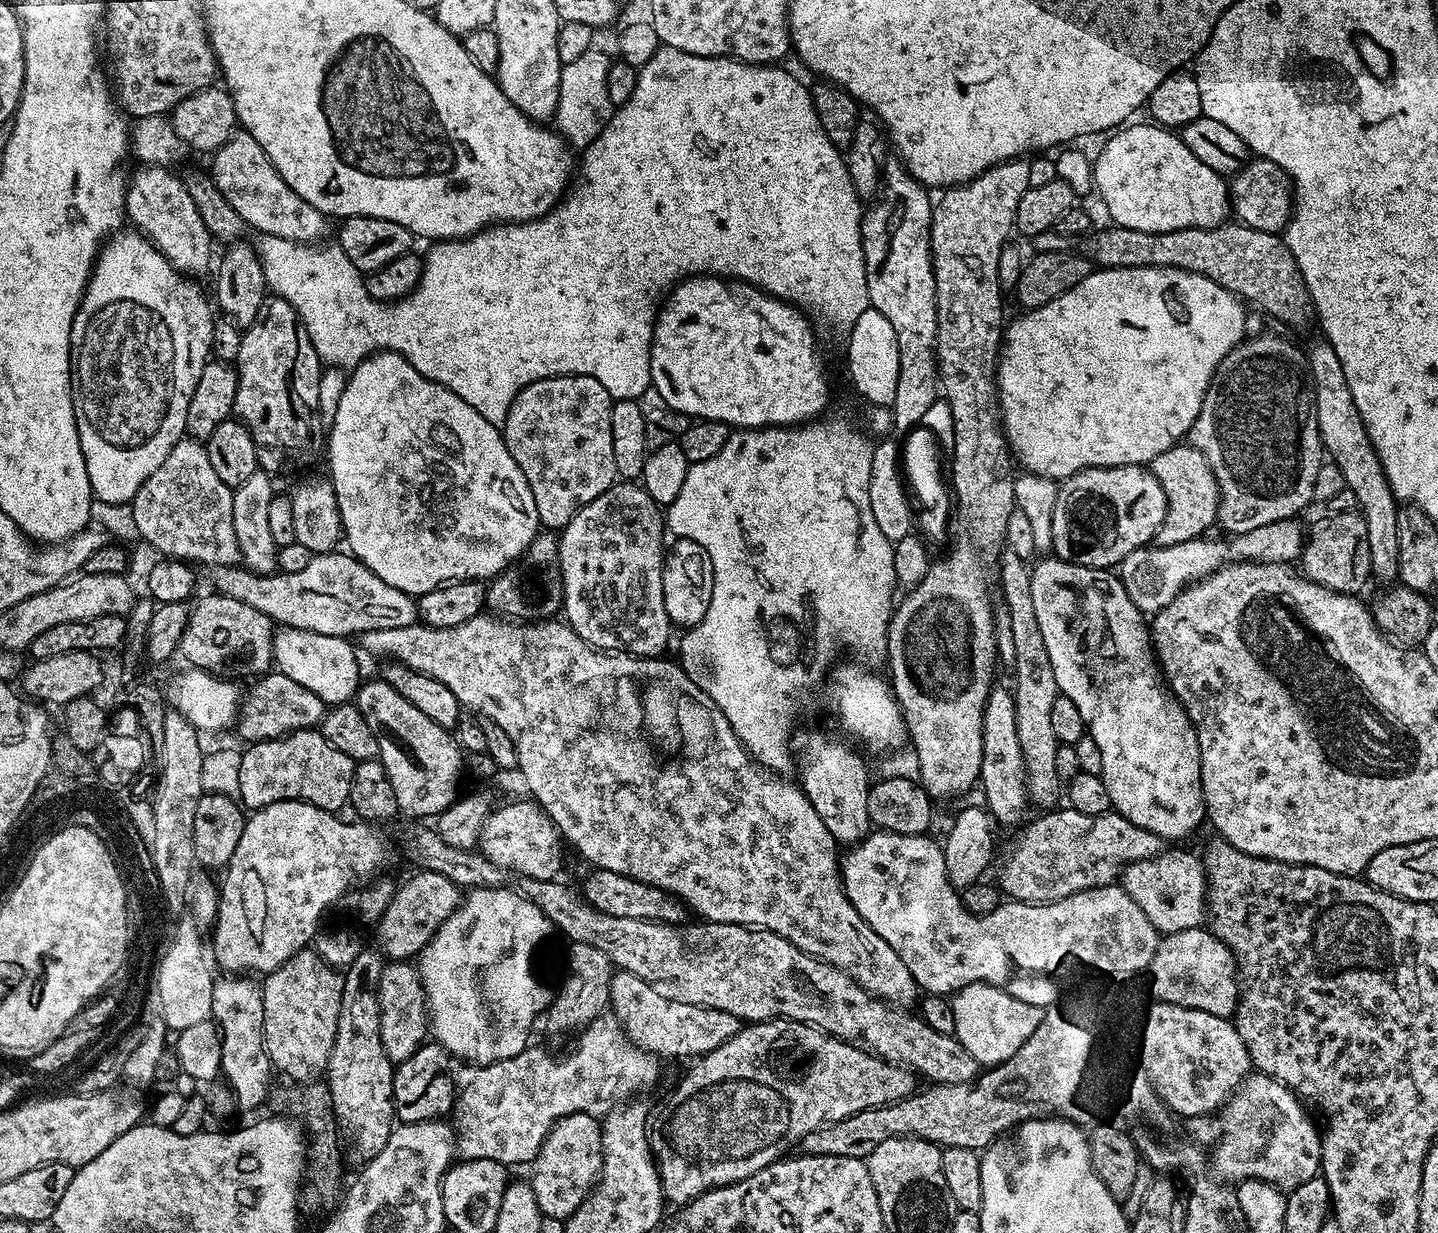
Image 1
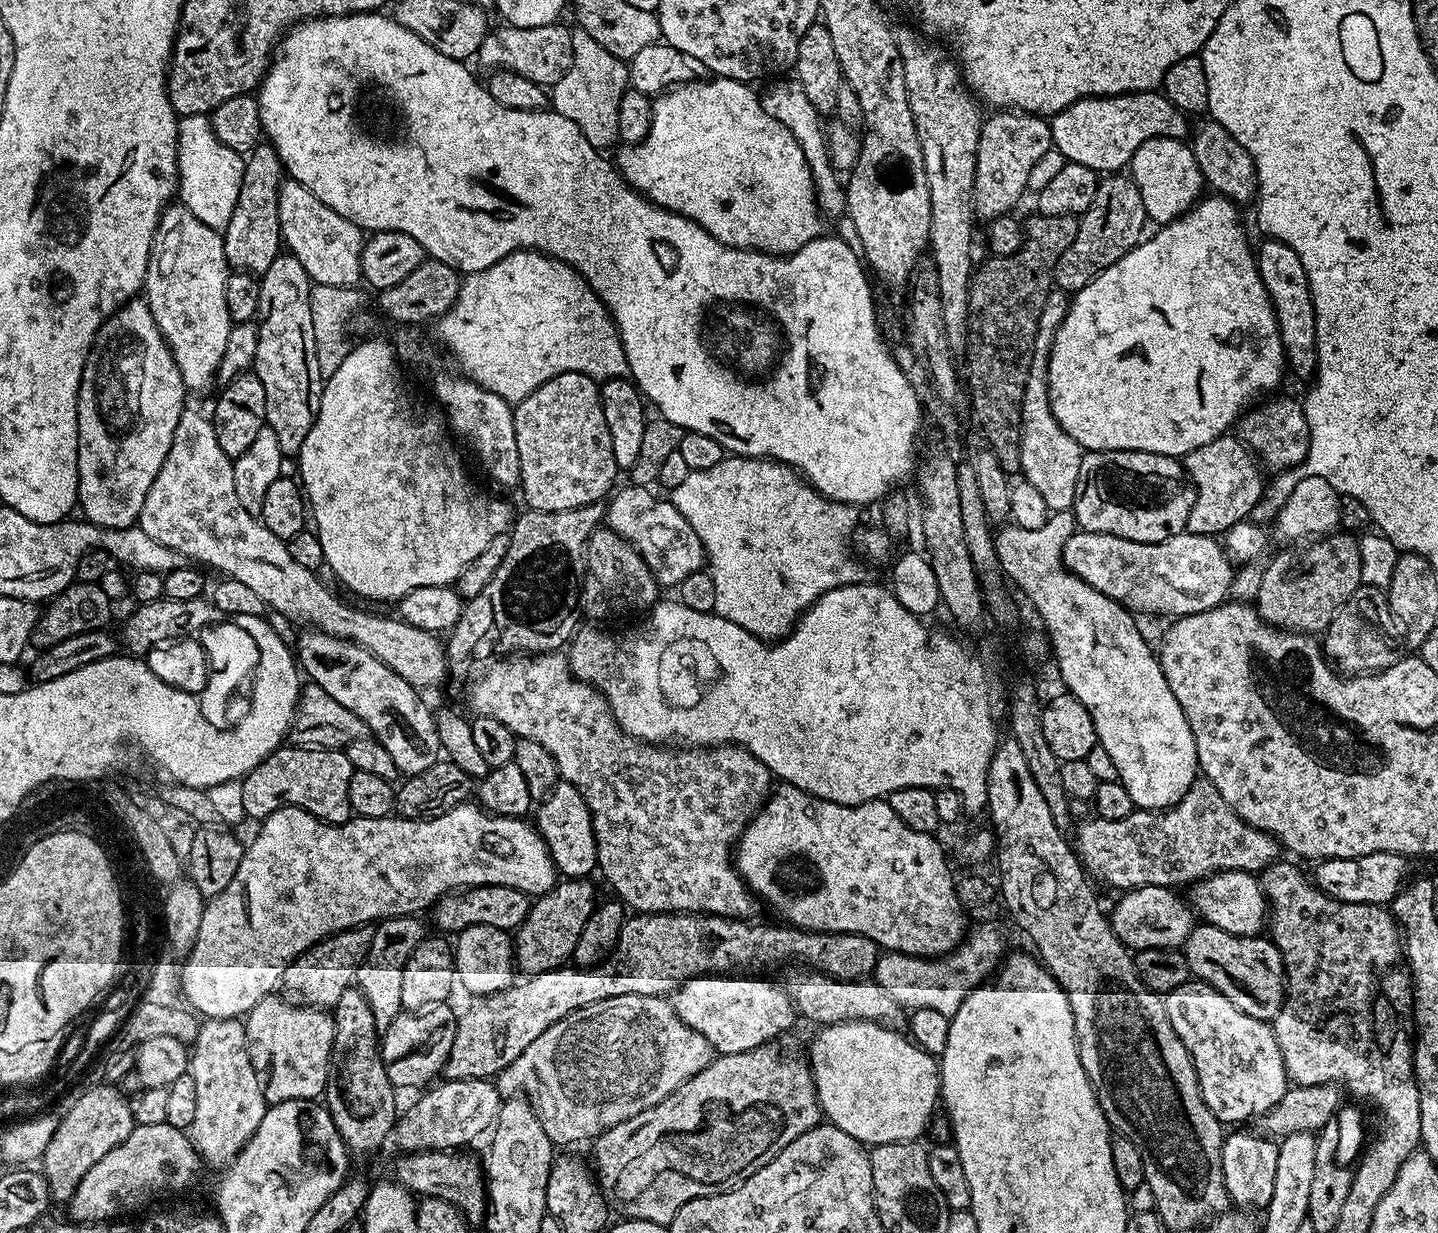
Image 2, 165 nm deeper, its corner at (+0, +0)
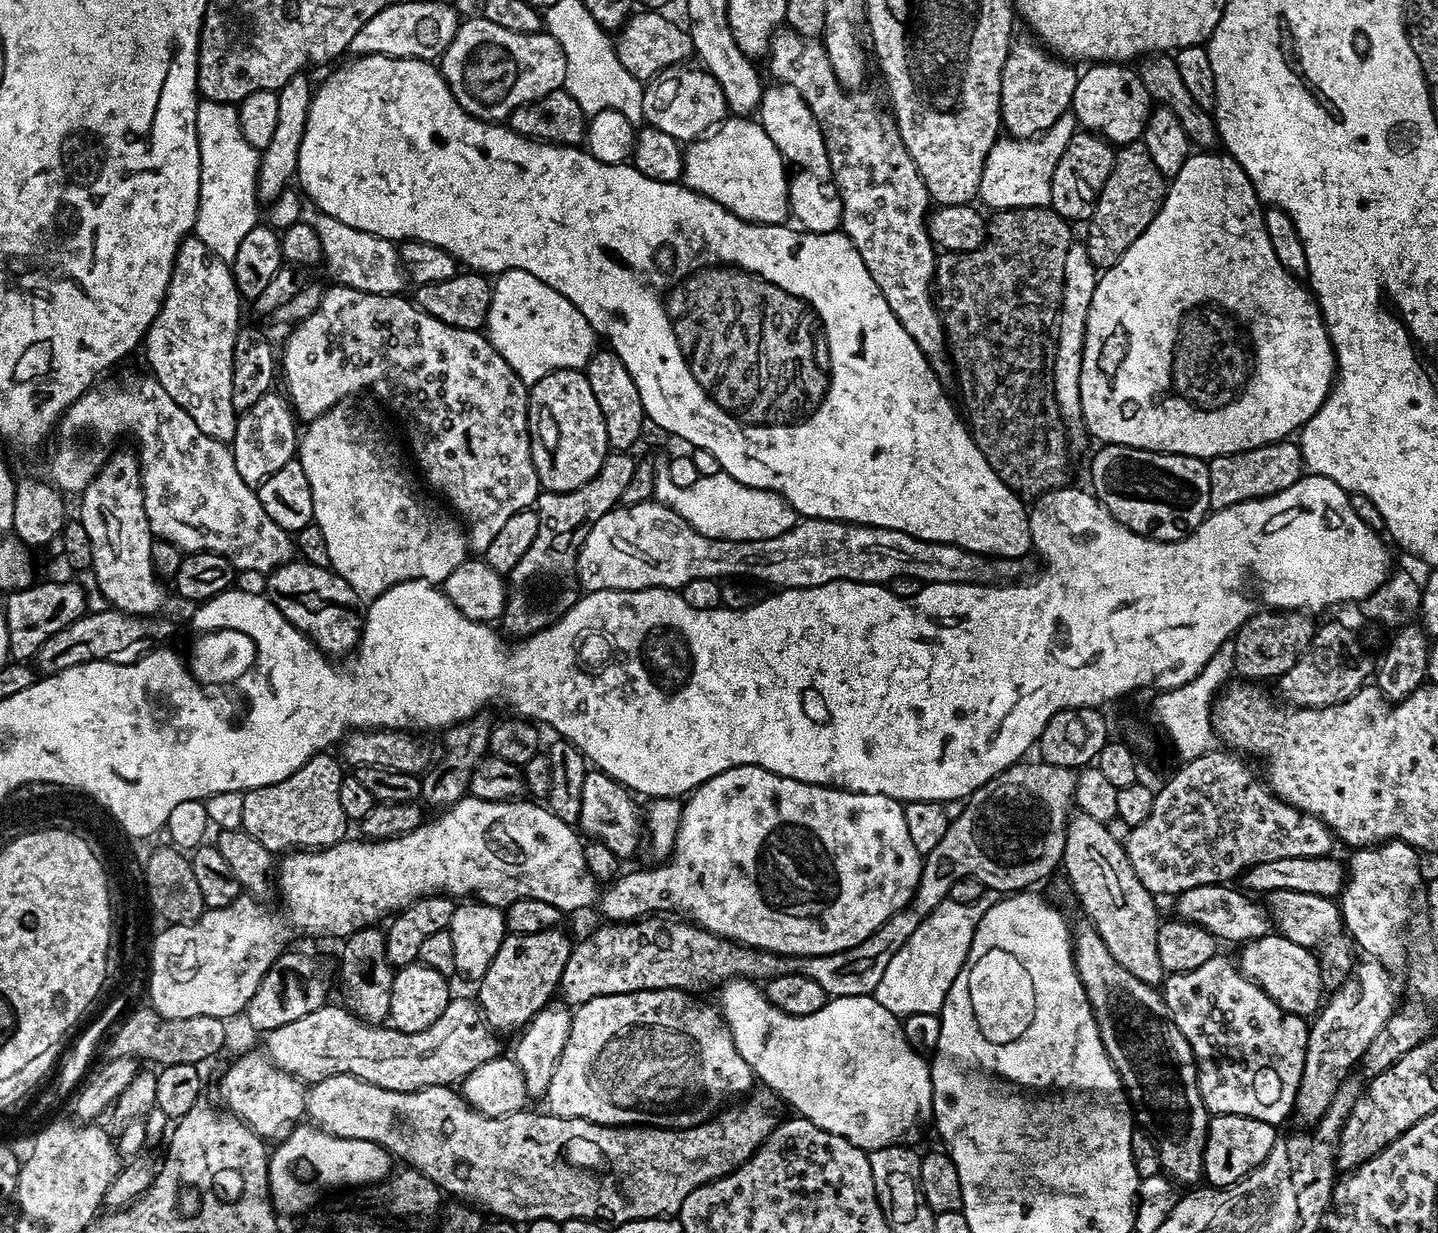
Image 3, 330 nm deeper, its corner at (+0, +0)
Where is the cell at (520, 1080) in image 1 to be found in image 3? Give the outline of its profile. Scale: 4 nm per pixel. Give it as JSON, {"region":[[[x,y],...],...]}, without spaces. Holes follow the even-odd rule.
{"region":[[[655,988],[645,992],[627,992],[626,994],[610,994],[590,998],[590,1002],[579,1005],[571,1013],[572,1025],[569,1037],[562,1046],[560,1060],[556,1063],[550,1084],[546,1093],[548,1100],[547,1111],[562,1118],[582,1118],[592,1120],[596,1124],[611,1124],[613,1126],[651,1126],[653,1128],[693,1128],[696,1124],[712,1119],[722,1106],[745,1094],[751,1093],[754,1088],[754,1077],[750,1066],[746,1066],[746,1058],[738,1054],[734,1046],[734,1038],[730,1034],[724,1017],[715,1007],[708,1004],[699,1004],[697,997],[691,992],[683,992],[677,988]]]}

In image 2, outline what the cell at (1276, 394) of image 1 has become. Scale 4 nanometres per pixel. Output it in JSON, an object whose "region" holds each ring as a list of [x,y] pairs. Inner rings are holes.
{"region":[[[1277,395],[1249,407],[1238,421],[1238,438],[1258,457],[1265,469],[1273,468],[1276,474],[1283,474],[1288,468],[1302,464],[1308,453],[1308,423],[1303,403],[1299,399]]]}

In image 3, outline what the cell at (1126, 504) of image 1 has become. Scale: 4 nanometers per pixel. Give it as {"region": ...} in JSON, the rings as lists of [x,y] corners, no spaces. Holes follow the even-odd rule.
{"region":[[[1121,444],[1097,447],[1090,491],[1122,526],[1149,540],[1180,540],[1209,515],[1208,465],[1199,456],[1174,456]]]}

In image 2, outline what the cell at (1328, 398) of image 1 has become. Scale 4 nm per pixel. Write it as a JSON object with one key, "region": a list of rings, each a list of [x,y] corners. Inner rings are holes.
{"region":[[[1271,238],[1261,239],[1259,248],[1255,249],[1256,265],[1260,271],[1262,282],[1268,291],[1270,302],[1274,306],[1274,314],[1278,322],[1278,330],[1284,347],[1284,359],[1287,367],[1300,380],[1311,381],[1316,374],[1318,354],[1318,338],[1316,337],[1316,315],[1310,282],[1306,278],[1306,266],[1302,266],[1298,254],[1286,246],[1286,242],[1278,242]]]}

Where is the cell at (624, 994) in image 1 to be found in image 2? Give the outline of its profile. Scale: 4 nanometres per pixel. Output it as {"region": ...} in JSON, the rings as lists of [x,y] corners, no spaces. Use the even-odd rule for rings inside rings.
{"region":[[[709,974],[695,976],[693,980],[685,980],[670,996],[671,1003],[676,1009],[677,1018],[693,1028],[706,1042],[710,1042],[713,1053],[725,1056],[726,1054],[742,1054],[746,1050],[754,1050],[754,1046],[762,1046],[771,1040],[779,1040],[792,1028],[792,1023],[798,1020],[796,1005],[792,1003],[787,991],[766,980],[739,980],[736,974]]]}

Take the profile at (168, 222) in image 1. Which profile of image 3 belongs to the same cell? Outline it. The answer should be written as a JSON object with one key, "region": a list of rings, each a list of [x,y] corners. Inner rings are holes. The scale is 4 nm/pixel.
{"region":[[[194,234],[185,236],[174,258],[170,286],[162,306],[142,341],[148,351],[151,375],[194,418],[202,434],[230,442],[234,438],[238,409],[232,401],[234,338],[242,327],[242,297],[235,286],[229,261],[220,260]]]}

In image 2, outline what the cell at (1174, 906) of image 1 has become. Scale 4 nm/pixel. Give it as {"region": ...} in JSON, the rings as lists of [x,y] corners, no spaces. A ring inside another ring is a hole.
{"region":[[[1233,868],[1216,872],[1195,881],[1190,891],[1190,903],[1203,923],[1218,926],[1218,930],[1226,930],[1226,934],[1235,936],[1258,936],[1265,931],[1268,902],[1264,899],[1259,879],[1253,873],[1239,872]]]}

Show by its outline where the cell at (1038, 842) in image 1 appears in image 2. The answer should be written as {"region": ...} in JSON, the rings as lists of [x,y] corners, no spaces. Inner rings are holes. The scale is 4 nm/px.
{"region":[[[1198,778],[1186,790],[1184,797],[1173,808],[1163,810],[1134,810],[1126,814],[1126,818],[1101,820],[1091,818],[1076,832],[1074,847],[1085,872],[1097,881],[1105,880],[1112,888],[1127,890],[1142,886],[1162,886],[1175,889],[1176,884],[1191,885],[1216,872],[1225,872],[1233,868],[1239,872],[1259,874],[1277,859],[1282,852],[1281,845],[1268,833],[1250,826],[1230,806],[1226,806],[1226,798],[1218,794],[1218,786],[1214,782]]]}

